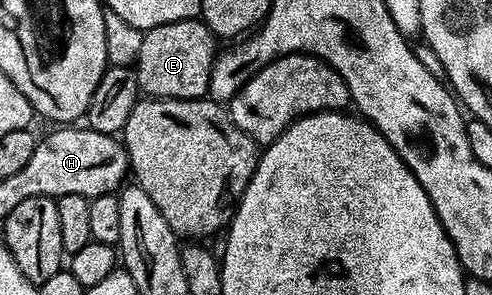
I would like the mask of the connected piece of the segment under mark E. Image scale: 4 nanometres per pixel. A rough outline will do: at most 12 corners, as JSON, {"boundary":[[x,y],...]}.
{"boundary":[[201,18],[143,34],[138,89],[200,99],[219,40]]}

